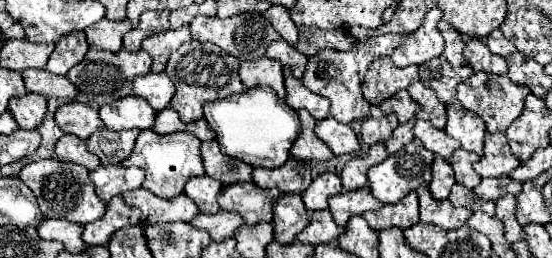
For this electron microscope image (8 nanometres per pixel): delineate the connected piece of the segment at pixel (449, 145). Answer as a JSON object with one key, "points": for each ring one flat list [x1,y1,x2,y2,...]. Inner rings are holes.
{"points":[[417,120,413,134,415,134,417,140,423,142,423,146,427,150,431,150,435,156,441,156,445,160,459,148,459,142,455,138,445,134,445,130,437,130,427,120]]}

